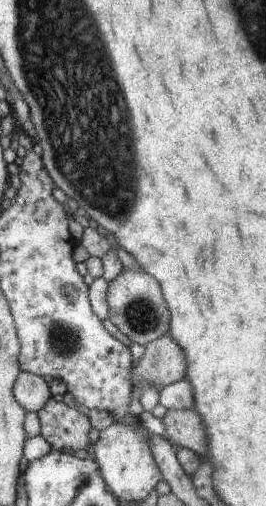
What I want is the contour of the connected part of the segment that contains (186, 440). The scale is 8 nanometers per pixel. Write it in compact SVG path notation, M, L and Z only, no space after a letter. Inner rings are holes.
M192 408L166 409L162 422L167 433L166 439L178 449L194 451L199 457L208 453L208 437L202 425L202 417Z

